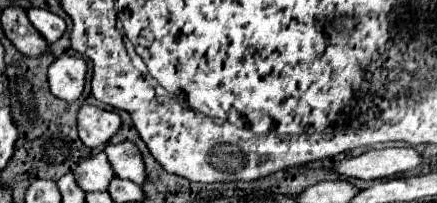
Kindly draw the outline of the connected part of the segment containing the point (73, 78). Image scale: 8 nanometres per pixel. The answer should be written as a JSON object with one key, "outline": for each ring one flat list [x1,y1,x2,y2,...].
{"outline":[[59,56,47,70,47,82,53,96,75,102,79,100,85,86,87,64,77,56]]}

